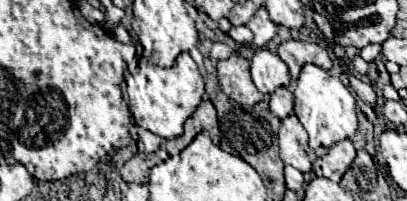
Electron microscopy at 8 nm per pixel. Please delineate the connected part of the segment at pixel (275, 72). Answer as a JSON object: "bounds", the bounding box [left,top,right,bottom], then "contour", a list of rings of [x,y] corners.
{"bounds":[251,48,291,94],"contour":[[[267,48],[255,52],[251,60],[251,76],[263,94],[271,94],[281,86],[289,86],[291,82],[287,64],[277,56],[277,52],[271,52]]]}

